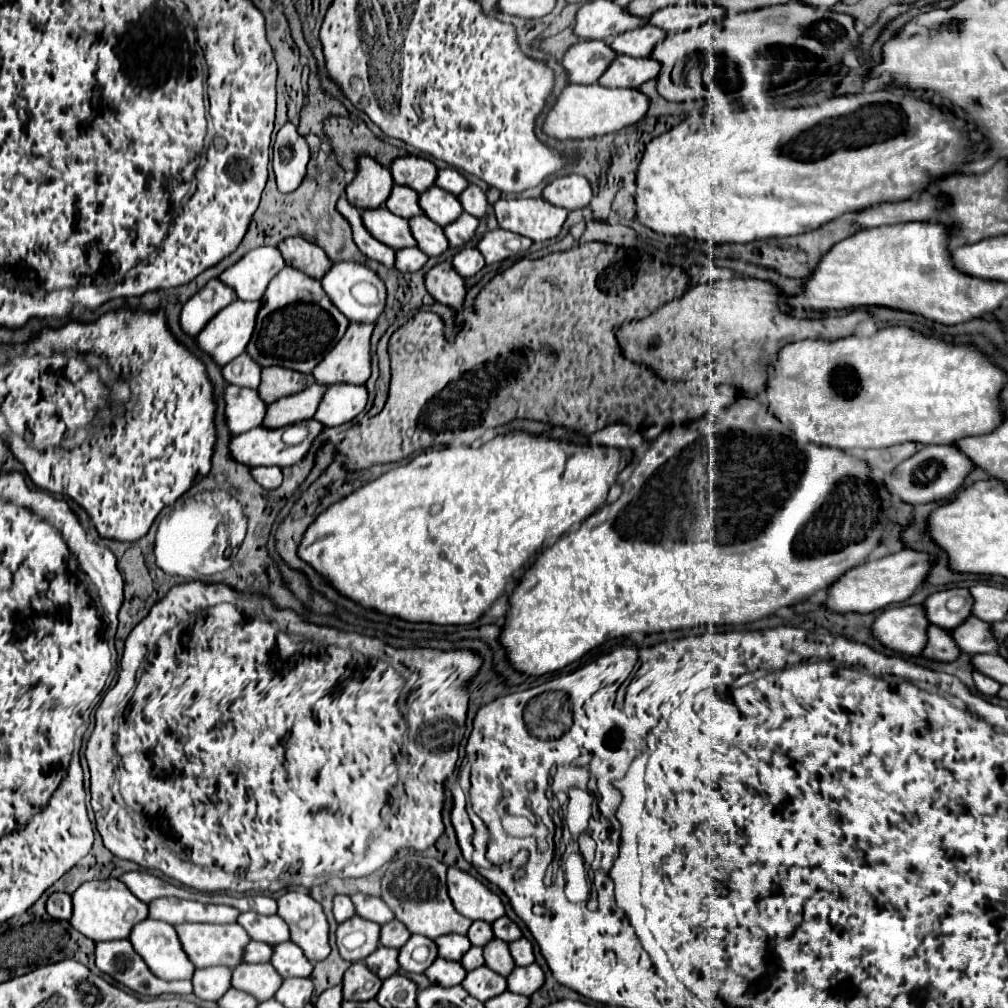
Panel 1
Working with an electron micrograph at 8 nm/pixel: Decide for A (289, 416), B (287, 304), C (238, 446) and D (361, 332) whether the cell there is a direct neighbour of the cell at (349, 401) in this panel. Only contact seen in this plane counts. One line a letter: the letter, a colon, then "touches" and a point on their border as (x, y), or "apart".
A: touches (319, 403)
B: apart
C: touches (320, 421)
D: touches (346, 382)

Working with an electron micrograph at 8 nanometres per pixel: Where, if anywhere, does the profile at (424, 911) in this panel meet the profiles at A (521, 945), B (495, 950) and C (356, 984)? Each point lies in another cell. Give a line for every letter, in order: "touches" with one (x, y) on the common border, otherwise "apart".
A: apart
B: apart
C: apart

